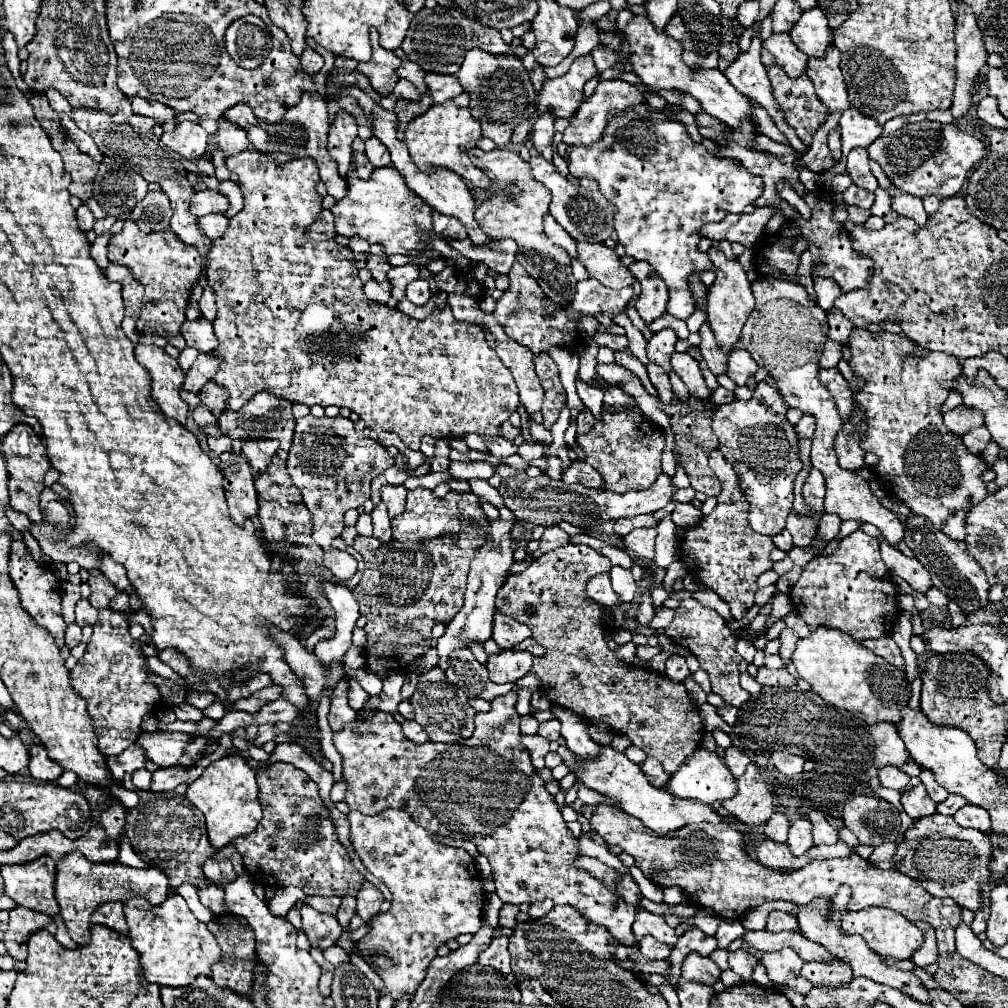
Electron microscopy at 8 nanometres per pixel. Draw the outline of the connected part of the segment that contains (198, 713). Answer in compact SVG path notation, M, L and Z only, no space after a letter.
M186 702L175 705L173 711L177 719L182 721L200 721L204 717L202 710L193 707Z

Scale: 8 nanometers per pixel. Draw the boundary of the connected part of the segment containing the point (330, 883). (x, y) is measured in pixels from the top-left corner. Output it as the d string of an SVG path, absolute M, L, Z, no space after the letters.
M273 763L257 773L257 785L263 819L255 833L233 841L249 877L263 885L295 885L307 895L357 895L365 875L353 869L351 857L325 821L329 809L319 797L317 783L289 763Z

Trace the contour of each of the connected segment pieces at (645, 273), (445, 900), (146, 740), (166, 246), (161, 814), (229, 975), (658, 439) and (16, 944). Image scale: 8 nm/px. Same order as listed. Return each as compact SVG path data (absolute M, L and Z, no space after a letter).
M643 261L633 263L629 269L637 277L637 281L641 283L641 295L635 303L635 309L645 323L651 323L665 313L667 299L669 299L667 285L659 277L659 273Z
M385 809L371 817L351 811L347 819L351 823L351 845L361 863L375 877L379 875L391 891L391 909L371 919L371 929L357 941L357 949L383 979L379 997L389 993L395 1005L403 997L411 999L415 995L443 943L481 927L485 891L479 873L475 877L475 861L469 853L435 841L407 811Z
M141 731L135 743L147 753L147 761L153 761L159 767L171 767L185 753L187 735L161 733L161 731L155 731L155 733Z
M127 219L123 231L117 233L109 243L109 261L117 265L127 265L133 277L143 285L143 309L137 321L141 333L155 333L161 337L173 337L179 333L185 321L185 307L189 301L191 287L203 271L203 259L195 247L185 245L175 237L171 229L159 233L141 233L135 221Z
M137 791L139 803L137 807L129 809L125 835L133 851L149 865L161 869L169 877L169 887L175 891L179 885L189 883L195 889L207 881L203 877L203 863L215 855L207 839L205 817L197 811L185 795L175 791L153 793L153 791Z
M237 915L213 919L211 923L207 923L207 927L215 935L215 939L219 941L219 947L221 947L221 959L213 965L211 979L215 981L217 987L227 987L227 989L235 991L237 995L245 997L253 985L253 967L255 967L255 961L253 961L253 955L255 955L253 929L249 927L249 923L243 917L237 917Z
M631 397L631 409L609 413L603 411L601 421L597 421L589 411L579 413L577 417L577 445L585 451L587 463L601 473L605 479L603 489L611 489L617 493L627 491L643 491L653 485L657 475L661 473L661 453L665 447L663 431L657 429L643 415Z
M17 907L11 911L11 919L7 923L7 931L3 937L3 943L7 947L7 953L19 961L27 959L27 939L31 933L45 929L51 935L55 935L57 925L55 919L43 913L35 913L25 907Z

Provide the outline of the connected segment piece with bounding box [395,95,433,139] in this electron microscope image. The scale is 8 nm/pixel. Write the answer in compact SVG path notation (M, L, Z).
M423 95L419 101L407 101L407 99L399 99L395 105L395 115L397 115L397 137L405 139L405 129L407 123L413 121L415 117L419 117L423 111L427 111L433 105L433 97L431 95Z

